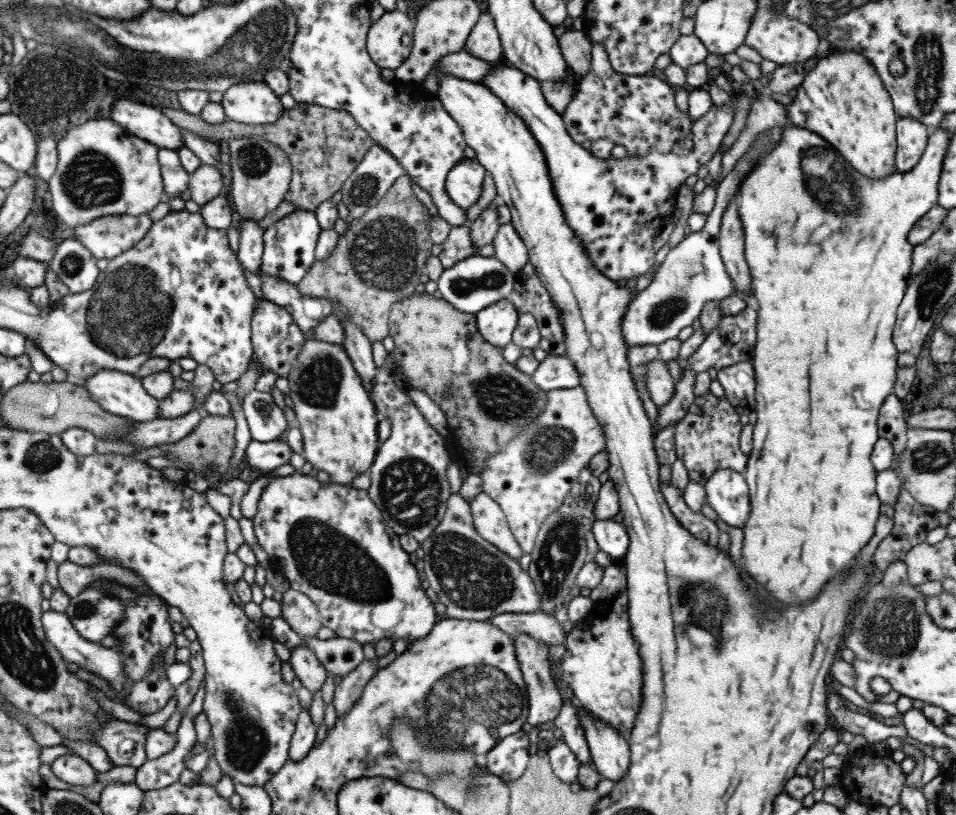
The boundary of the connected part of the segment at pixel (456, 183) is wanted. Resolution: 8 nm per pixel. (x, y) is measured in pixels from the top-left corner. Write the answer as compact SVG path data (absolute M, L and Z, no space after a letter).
M463 158L446 174L445 192L459 208L467 210L481 194L486 174L474 158Z

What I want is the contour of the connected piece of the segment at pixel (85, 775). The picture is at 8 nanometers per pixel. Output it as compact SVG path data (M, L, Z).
M75 754L60 756L53 762L52 769L64 782L75 786L93 786L98 780L98 774L93 766Z

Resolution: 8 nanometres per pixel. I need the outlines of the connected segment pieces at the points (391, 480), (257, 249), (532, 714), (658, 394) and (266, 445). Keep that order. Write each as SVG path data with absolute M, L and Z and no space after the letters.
M385 366L376 368L371 379L370 400L377 415L389 419L390 434L376 450L366 491L380 510L384 523L396 535L408 534L419 544L425 544L446 509L450 494L445 471L451 455L443 438L421 416L408 394L395 386L394 373Z
M249 219L240 220L236 257L242 268L253 274L258 274L260 270L262 234L263 229L258 227L257 221Z
M524 632L515 634L512 639L515 658L522 672L522 681L525 683L527 693L526 722L531 726L536 726L549 720L552 721L561 708L562 698L550 672L550 664L548 663L550 647Z
M660 359L649 360L645 364L644 380L647 381L645 382L645 385L647 385L645 389L647 389L653 405L657 407L665 406L673 398L675 384Z
M283 438L271 442L257 442L251 439L244 450L243 461L251 471L261 474L288 464L292 453Z

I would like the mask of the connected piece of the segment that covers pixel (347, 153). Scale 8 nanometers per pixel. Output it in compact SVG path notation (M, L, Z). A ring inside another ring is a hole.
M295 103L294 107L283 109L281 116L274 124L267 126L251 126L251 124L239 124L239 122L231 122L225 118L225 122L221 124L207 124L201 120L199 115L186 113L183 109L173 109L169 106L158 106L170 122L179 129L185 129L191 133L200 135L201 137L214 136L216 140L229 141L231 138L241 138L247 136L249 139L262 138L275 146L278 146L289 159L292 173L290 183L288 184L287 192L283 195L283 201L287 201L293 208L304 211L314 211L315 207L323 201L328 200L332 194L335 194L348 174L353 172L355 165L363 158L367 149L373 145L372 140L367 136L367 133L355 123L355 119L348 113L342 110L328 109L322 106L310 105L305 103Z

